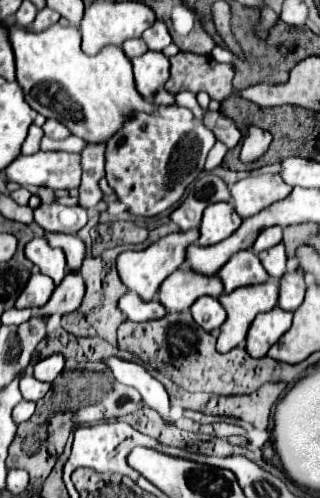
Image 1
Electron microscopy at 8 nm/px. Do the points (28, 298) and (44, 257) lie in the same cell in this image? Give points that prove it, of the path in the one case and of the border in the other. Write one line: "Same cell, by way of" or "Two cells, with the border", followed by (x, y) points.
Two cells, with the border (35, 269), (39, 270), (39, 272), (42, 272), (44, 275), (51, 277), (52, 281), (54, 281), (54, 283), (57, 286)

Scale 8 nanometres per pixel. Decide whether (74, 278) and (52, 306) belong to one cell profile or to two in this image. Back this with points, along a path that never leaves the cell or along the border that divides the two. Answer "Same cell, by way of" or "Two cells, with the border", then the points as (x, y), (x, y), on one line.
Same cell, by way of (56, 301)

